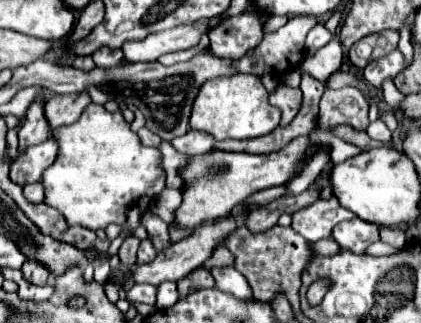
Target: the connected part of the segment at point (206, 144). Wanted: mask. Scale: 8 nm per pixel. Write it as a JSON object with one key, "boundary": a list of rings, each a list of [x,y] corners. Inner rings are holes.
{"boundary":[[[188,131],[182,137],[176,137],[170,141],[172,147],[180,153],[186,155],[198,155],[198,153],[208,153],[212,149],[214,137],[208,133],[200,133],[200,131]]]}

